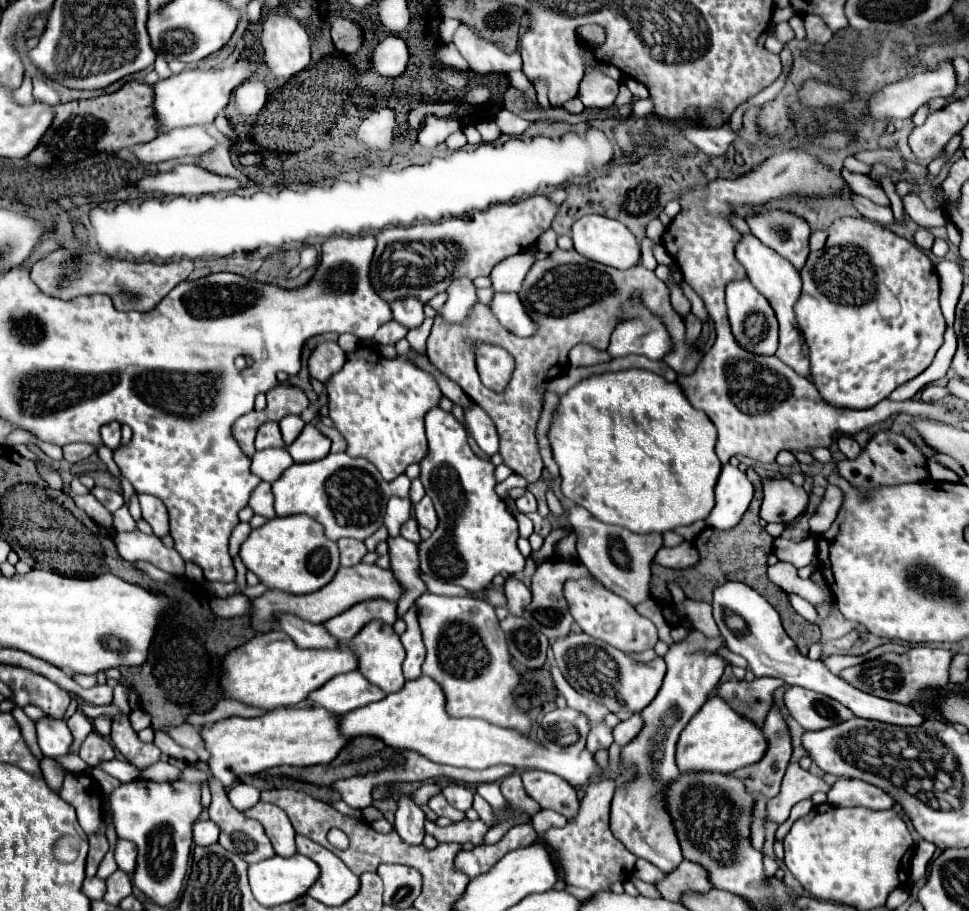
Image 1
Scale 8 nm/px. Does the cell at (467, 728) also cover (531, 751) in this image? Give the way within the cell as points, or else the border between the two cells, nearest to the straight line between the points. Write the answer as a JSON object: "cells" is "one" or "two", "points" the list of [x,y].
{"cells":"one","points":[[499,737]]}

